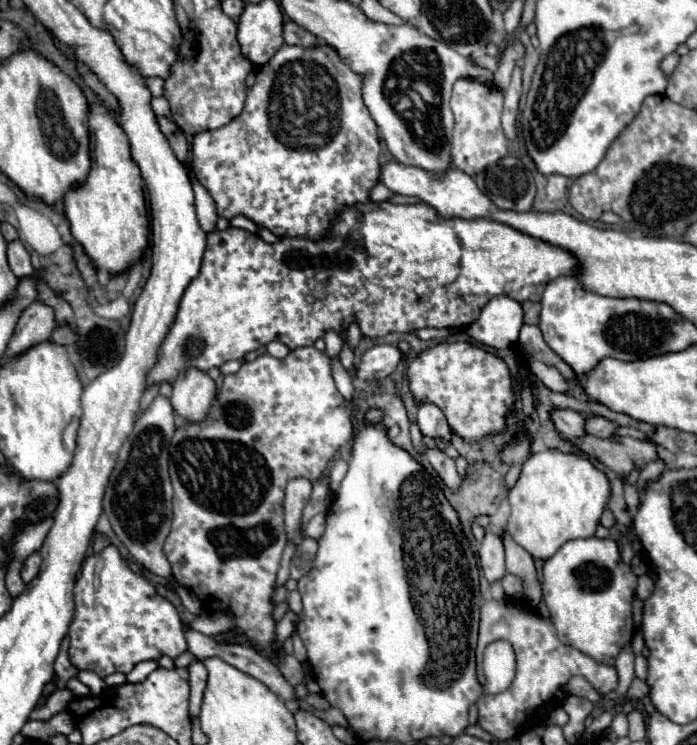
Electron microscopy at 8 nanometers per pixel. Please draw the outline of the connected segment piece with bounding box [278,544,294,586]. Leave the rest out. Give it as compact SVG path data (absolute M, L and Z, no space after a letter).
M288 544L286 550L284 550L284 556L282 556L280 570L278 570L278 586L282 586L290 578L290 560L292 560L292 554L294 554L294 546Z

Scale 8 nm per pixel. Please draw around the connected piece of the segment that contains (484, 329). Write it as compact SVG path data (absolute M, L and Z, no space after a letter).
M508 296L492 298L480 318L466 326L466 334L476 342L490 348L512 348L518 342L518 332L522 326L522 306Z

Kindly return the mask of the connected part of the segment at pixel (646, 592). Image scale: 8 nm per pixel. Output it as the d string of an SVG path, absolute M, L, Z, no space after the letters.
M644 574L644 576L640 576L638 578L638 588L636 588L636 596L640 598L640 600L646 600L650 594L652 594L652 590L654 590L654 582L650 580L650 576L648 574Z

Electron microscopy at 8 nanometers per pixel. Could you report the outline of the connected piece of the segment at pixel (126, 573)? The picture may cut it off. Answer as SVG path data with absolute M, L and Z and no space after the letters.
M114 544L86 558L74 586L74 608L76 612L68 630L68 654L76 670L90 670L106 678L114 672L128 674L144 660L158 660L160 656L174 660L188 650L176 608L162 598L150 582L124 566Z

